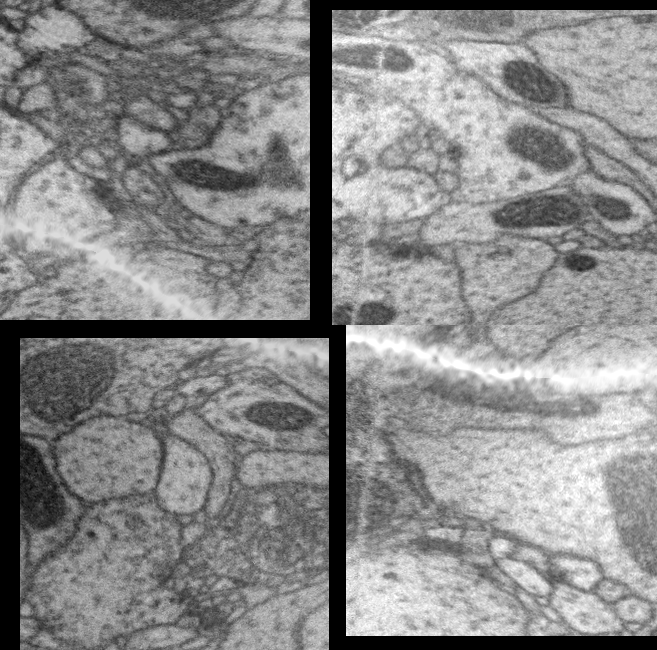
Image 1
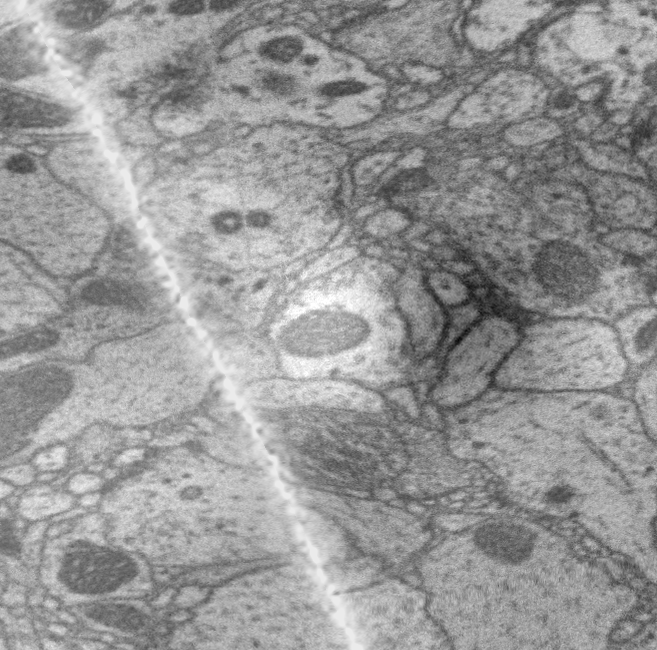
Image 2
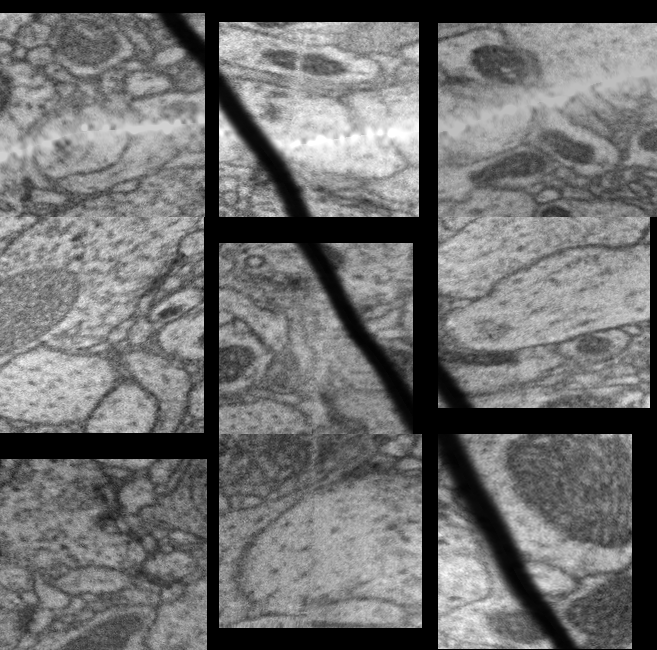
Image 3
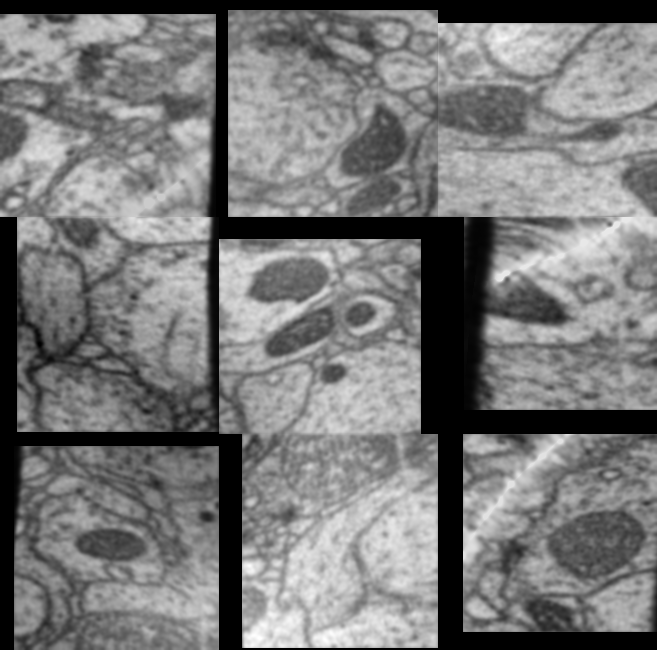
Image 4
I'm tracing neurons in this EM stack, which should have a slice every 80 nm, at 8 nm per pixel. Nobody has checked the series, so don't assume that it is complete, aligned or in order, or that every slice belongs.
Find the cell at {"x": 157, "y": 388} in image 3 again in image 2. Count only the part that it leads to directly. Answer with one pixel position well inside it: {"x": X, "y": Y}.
{"x": 426, "y": 317}

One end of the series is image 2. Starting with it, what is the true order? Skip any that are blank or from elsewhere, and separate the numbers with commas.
2, 4, 1, 3

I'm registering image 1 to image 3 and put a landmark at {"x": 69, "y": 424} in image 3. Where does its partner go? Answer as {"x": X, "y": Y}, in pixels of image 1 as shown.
{"x": 141, "y": 502}

